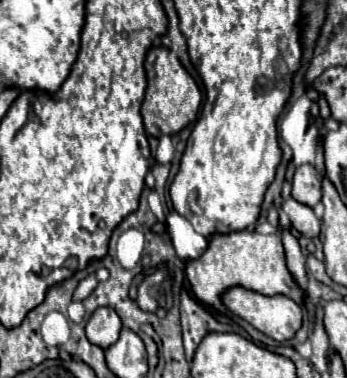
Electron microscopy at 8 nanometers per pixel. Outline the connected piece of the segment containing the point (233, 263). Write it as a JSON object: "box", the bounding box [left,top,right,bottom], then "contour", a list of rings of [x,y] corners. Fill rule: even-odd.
{"box":[185,231,305,315],"contour":[[[237,231],[229,235],[213,235],[207,251],[199,259],[187,261],[185,271],[187,271],[187,277],[191,281],[191,287],[197,299],[217,309],[219,313],[227,313],[227,315],[231,313],[223,305],[223,293],[233,287],[241,287],[241,285],[249,291],[255,291],[267,297],[275,297],[275,295],[291,297],[293,301],[303,303],[305,307],[305,293],[287,269],[285,251],[283,251],[279,233],[261,235],[255,231]]]}

